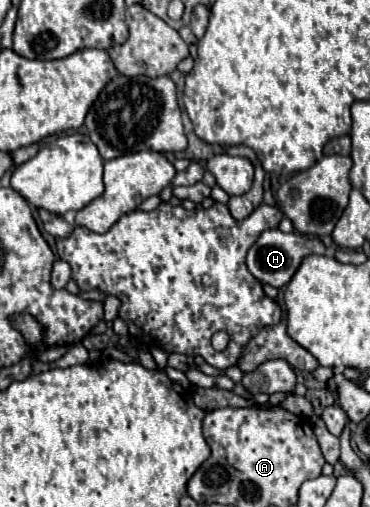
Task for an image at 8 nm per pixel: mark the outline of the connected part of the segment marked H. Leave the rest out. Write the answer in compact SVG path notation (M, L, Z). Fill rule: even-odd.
M269 229L269 231L261 233L261 237L251 245L251 249L247 253L247 267L249 267L249 273L259 283L279 289L289 283L289 277L293 277L293 273L297 271L297 265L301 265L303 257L307 257L311 253L319 253L319 255L325 253L325 247L319 239L301 235L297 231L283 233L281 229Z

